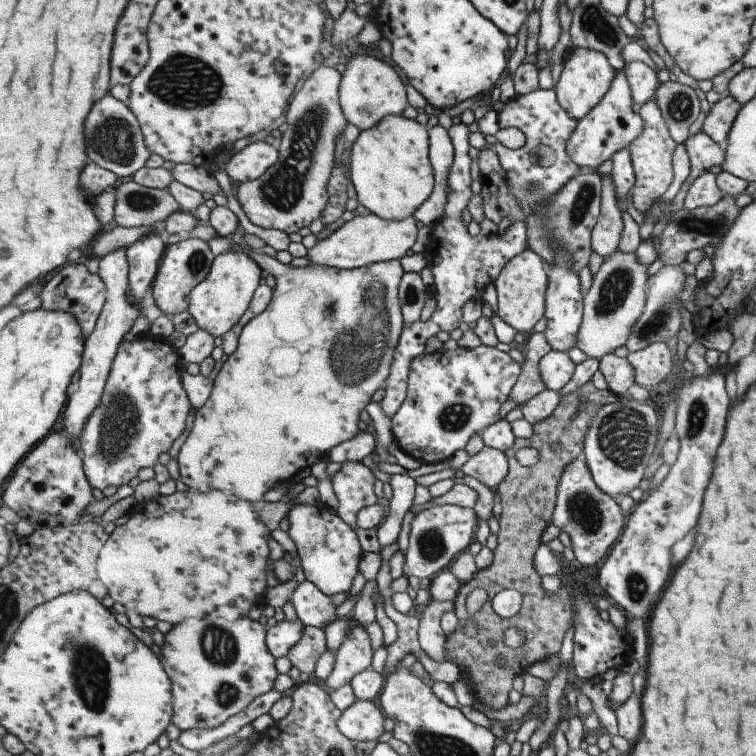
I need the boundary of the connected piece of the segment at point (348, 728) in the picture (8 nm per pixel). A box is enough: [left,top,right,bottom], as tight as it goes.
[337,699,385,743]

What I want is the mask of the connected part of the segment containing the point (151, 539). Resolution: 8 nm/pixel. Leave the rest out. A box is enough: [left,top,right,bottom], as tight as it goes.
[97,491,271,626]

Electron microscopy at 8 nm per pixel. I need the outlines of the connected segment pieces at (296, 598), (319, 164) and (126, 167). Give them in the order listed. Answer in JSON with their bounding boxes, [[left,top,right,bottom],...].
[[290,578,337,629],[237,65,347,235],[84,96,151,178]]

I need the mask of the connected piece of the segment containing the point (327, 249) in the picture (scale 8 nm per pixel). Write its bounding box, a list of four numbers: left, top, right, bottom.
[307,213,418,269]

